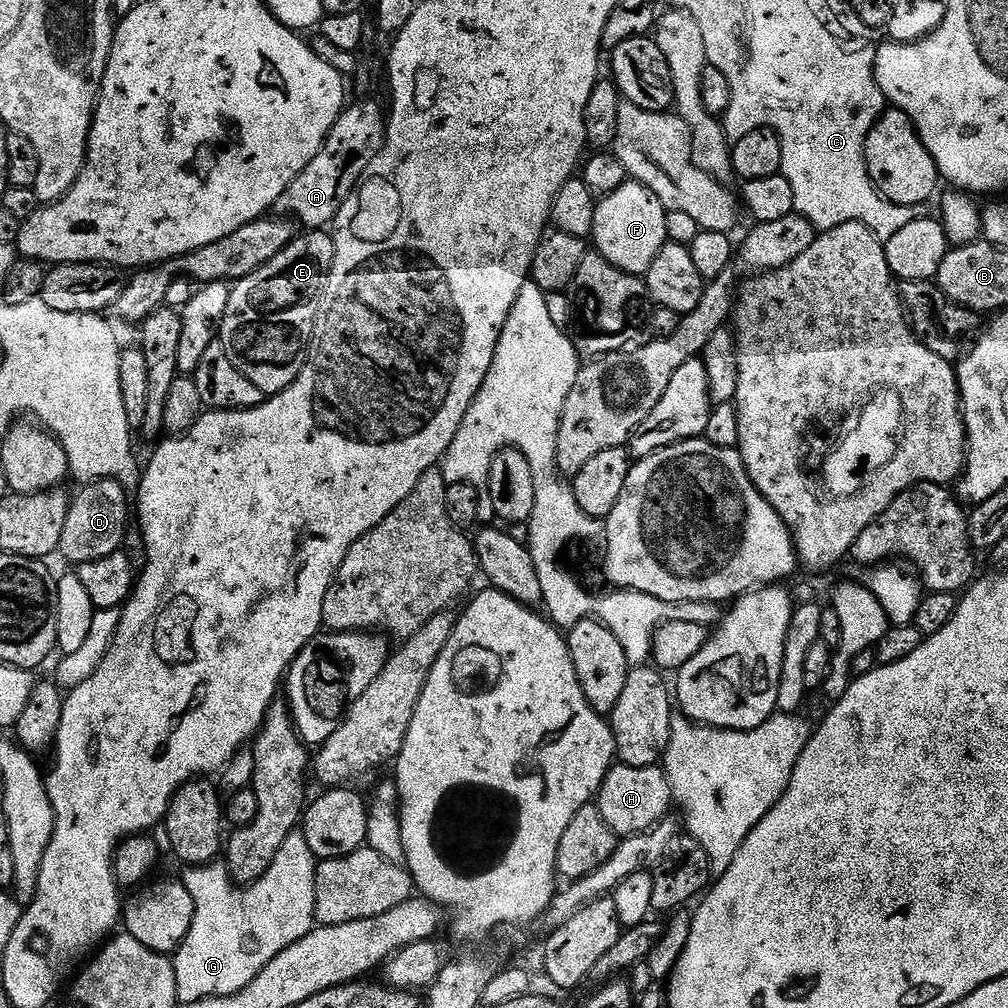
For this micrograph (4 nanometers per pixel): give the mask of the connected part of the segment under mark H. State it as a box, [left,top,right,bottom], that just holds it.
[594,763,674,838]

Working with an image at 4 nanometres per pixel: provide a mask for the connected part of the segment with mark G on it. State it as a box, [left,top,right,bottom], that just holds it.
[174,831,316,1006]

